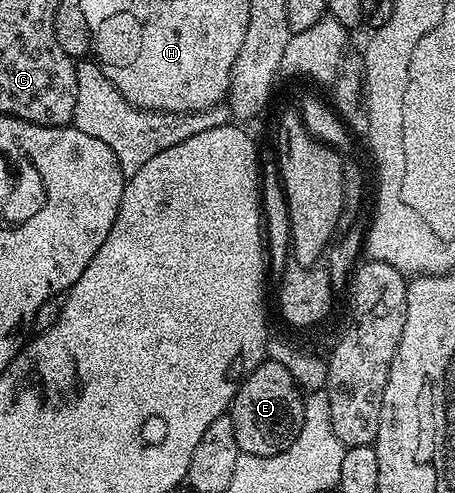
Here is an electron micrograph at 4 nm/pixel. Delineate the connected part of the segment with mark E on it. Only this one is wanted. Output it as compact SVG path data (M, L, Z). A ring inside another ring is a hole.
M265 358L256 369L240 383L232 400L230 417L233 420L235 441L241 453L272 456L288 447L298 438L304 422L302 389L286 367Z

